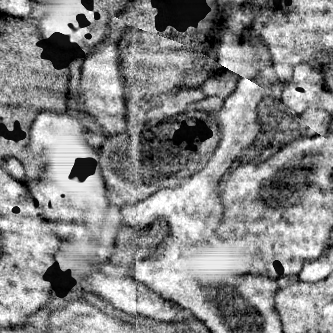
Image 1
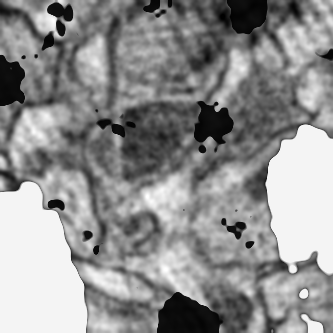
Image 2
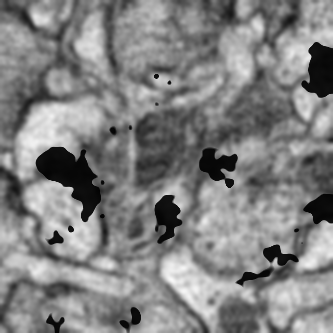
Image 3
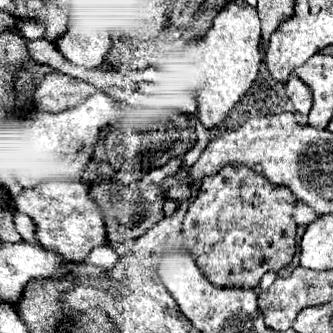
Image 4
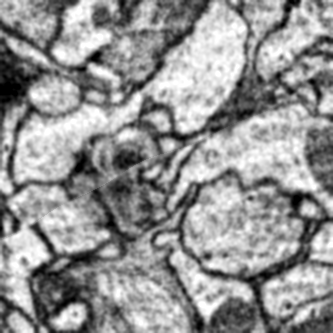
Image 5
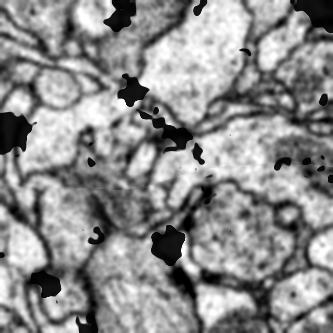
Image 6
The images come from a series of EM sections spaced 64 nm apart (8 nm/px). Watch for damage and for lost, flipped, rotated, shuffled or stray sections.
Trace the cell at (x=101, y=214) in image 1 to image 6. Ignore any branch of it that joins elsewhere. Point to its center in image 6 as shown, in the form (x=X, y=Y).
(x=70, y=219)

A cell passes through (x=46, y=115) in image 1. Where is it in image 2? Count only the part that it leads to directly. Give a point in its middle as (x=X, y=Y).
(x=48, y=127)

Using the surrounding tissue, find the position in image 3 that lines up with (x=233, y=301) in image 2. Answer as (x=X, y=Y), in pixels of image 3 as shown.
(x=239, y=308)

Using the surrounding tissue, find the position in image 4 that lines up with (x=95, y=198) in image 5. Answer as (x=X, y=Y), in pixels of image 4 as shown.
(x=84, y=200)

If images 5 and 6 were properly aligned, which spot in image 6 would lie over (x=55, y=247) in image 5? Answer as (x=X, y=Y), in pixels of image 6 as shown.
(x=59, y=254)

